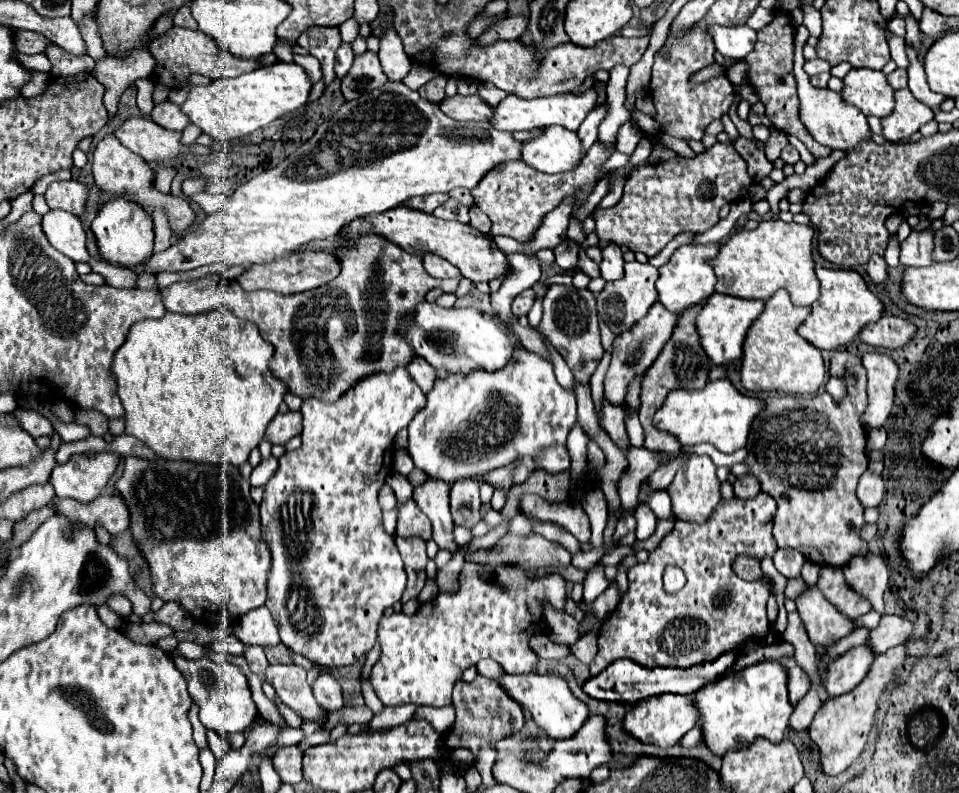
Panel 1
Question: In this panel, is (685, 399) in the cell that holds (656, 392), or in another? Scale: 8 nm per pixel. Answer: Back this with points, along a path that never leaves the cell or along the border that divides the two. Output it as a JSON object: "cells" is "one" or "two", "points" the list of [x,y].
{"cells":"two","points":[[674,437],[653,429],[652,420],[654,414],[664,405],[671,391],[702,389],[709,382]]}

